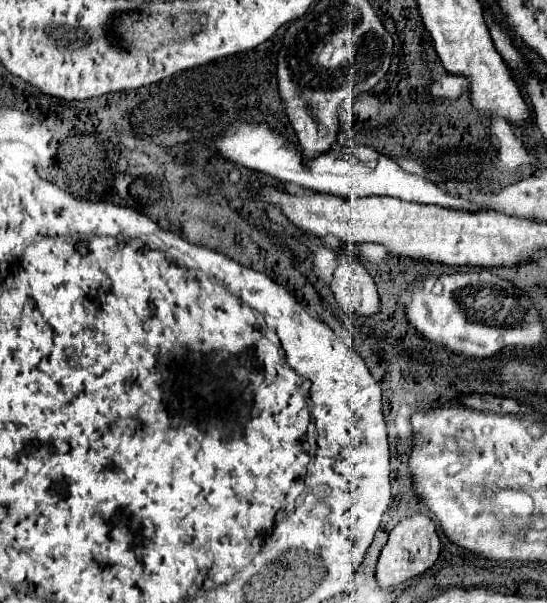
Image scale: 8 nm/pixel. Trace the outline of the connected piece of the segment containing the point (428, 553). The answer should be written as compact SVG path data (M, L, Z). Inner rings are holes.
M413 515L409 519L403 519L391 533L389 539L379 555L379 563L377 563L377 581L381 587L391 587L391 585L399 585L423 571L427 571L435 559L439 557L441 551L441 543L435 531L435 523L431 519L427 519L425 515Z

